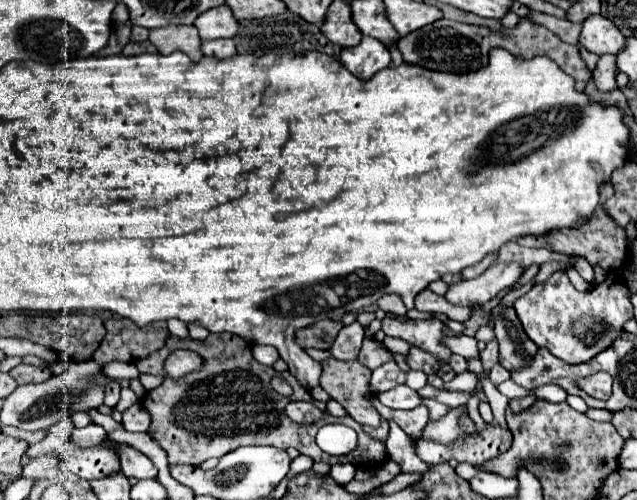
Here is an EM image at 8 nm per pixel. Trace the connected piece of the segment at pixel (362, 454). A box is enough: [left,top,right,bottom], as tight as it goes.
[336,416,386,466]

